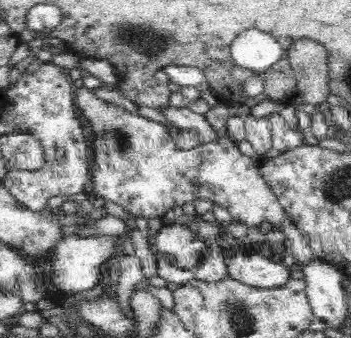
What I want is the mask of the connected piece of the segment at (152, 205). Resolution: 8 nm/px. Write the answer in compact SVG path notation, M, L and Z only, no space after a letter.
M84 86L76 89L75 103L91 126L93 139L92 176L91 186L95 193L103 199L122 206L133 217L163 218L170 214L175 205L192 203L195 198L211 200L229 211L232 221L243 223L250 229L261 223L271 223L275 231L281 231L294 259L299 266L312 258L314 253L310 249L309 238L296 229L294 221L278 202L276 195L266 186L264 179L259 175L257 164L251 157L239 150L238 143L226 135L219 135L215 143L203 143L189 150L181 150L175 143L175 134L158 122L151 121L140 115L129 113L125 107L114 105L99 99L93 91Z

